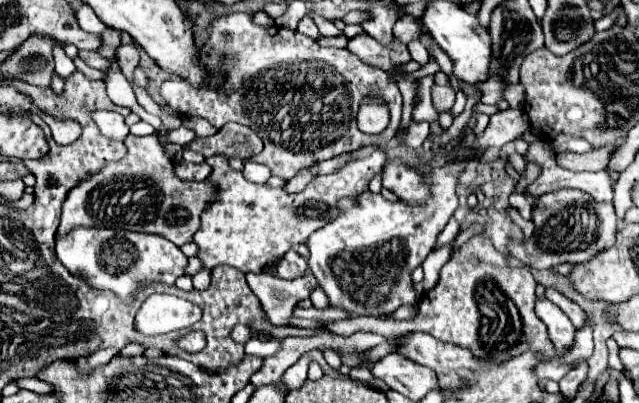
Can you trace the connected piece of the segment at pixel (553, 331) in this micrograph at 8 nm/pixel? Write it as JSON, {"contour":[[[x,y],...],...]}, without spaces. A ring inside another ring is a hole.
{"contour":[[[536,300],[536,314],[548,328],[548,338],[556,348],[556,354],[562,356],[574,346],[576,328],[572,326],[570,318],[550,300]]]}

